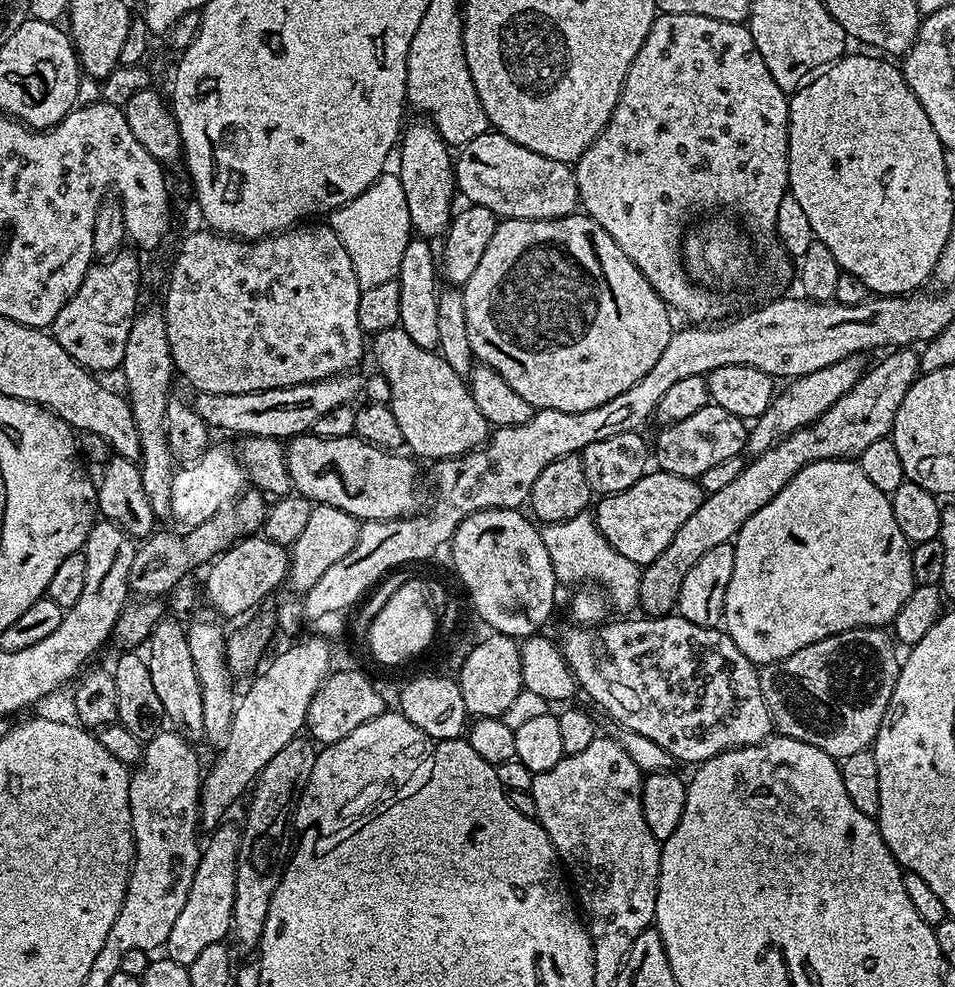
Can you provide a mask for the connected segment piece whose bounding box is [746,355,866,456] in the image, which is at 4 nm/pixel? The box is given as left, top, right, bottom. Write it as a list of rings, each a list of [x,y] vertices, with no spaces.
[[[859,355],[848,356],[822,370],[814,370],[814,374],[797,376],[789,383],[792,384],[789,388],[784,388],[781,392],[779,389],[778,394],[772,397],[772,405],[762,415],[757,416],[751,425],[746,441],[747,451],[752,456],[762,454],[781,437],[789,436],[794,430],[826,414],[826,410],[830,410],[830,406],[834,406],[834,402],[838,402],[838,398],[842,398],[842,394],[846,394],[846,390],[850,390],[850,386],[860,380],[866,368],[866,364],[860,360],[863,359]]]

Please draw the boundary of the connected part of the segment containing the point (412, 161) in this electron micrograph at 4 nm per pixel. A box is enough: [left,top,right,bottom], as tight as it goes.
[398,123,458,238]

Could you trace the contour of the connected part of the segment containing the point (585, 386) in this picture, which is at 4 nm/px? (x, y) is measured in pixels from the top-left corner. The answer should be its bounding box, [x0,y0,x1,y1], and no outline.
[462,214,674,412]

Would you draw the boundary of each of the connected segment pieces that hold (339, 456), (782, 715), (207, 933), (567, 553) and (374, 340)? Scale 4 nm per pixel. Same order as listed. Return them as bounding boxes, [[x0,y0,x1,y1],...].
[[286,434,421,522],[759,627,902,762],[163,822,240,966],[540,511,641,614],[370,326,489,462]]

